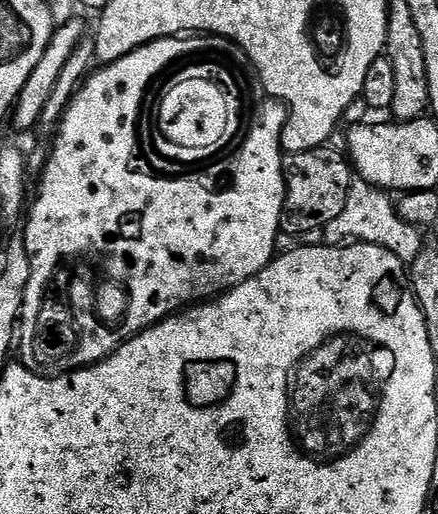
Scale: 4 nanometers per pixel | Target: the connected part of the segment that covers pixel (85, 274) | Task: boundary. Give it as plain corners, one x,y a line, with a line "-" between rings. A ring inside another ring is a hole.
224,38
224,46
200,46
200,50
180,50
180,54
176,54
176,58
168,58
168,62
164,62
164,66
160,66
160,70
152,70
152,74
148,74
148,82
136,82
136,78
128,78
128,74
120,74
120,66
124,66
124,62
128,62
128,54
122,56
116,62
110,62
99,67
100,71
89,73
87,77
80,83
79,89
70,99
68,106
64,110
62,119
58,123
58,129
55,131
56,143
52,146
52,154
47,155
44,163
44,169
39,175
40,191
36,194
36,199
31,199
30,209
27,211
26,219
28,223
22,227
24,235
24,246
28,249
28,259
32,261
32,271
30,272
30,284
24,293
24,309
20,311
18,319
18,330
22,335
32,334
28,338
28,350
32,354
40,354
40,358
49,366
53,375
59,376
67,374
74,370
79,370
81,366
92,366
96,362
101,362
104,358
117,350
121,344
132,338
136,334
140,334
146,327
152,326
155,322
162,322
165,318
193,305
201,300
211,299
213,296
219,296
229,290
235,288
238,284
242,284
247,278
253,278
258,272
262,272
262,268
266,268
272,261
278,250
278,235
281,233
280,217
284,211
284,159
285,155
280,148
280,137
284,131
286,121
286,110
281,103
266,92
266,88
260,83
260,78
256,74
252,61
249,58
240,58
243,48
236,42
231,42
228,38
-
60,298
68,305
68,314
72,317
72,330
76,333
76,343
73,346
60,346

